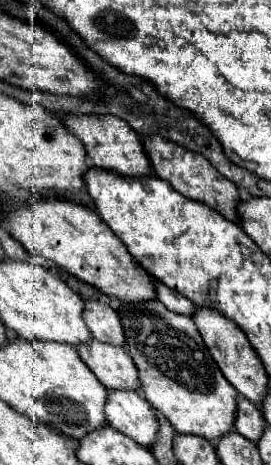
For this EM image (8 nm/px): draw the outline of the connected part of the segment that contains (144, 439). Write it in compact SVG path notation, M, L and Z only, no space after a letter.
M108 390L104 414L110 426L136 440L140 446L148 448L156 440L158 420L154 408L138 392Z

